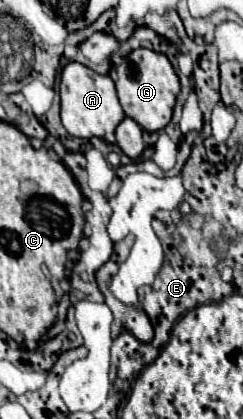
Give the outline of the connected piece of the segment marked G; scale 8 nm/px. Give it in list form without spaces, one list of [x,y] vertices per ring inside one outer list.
[[[139,47],[121,59],[115,67],[117,93],[127,117],[135,119],[145,131],[159,131],[171,121],[173,105],[179,93],[179,77],[165,53]]]

